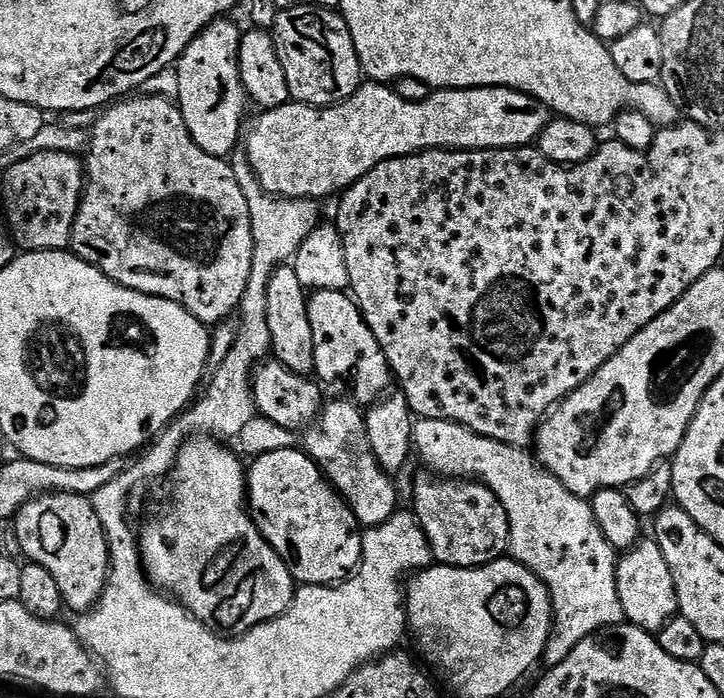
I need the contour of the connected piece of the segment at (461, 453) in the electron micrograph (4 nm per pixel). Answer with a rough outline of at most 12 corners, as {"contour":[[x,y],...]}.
{"contour":[[417,419],[433,473],[485,484],[552,595],[542,661],[625,623],[618,553],[525,449]]}

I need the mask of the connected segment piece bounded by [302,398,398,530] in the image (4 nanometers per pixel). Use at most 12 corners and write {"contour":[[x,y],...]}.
{"contour":[[325,403],[302,448],[361,529],[398,510],[365,413]]}

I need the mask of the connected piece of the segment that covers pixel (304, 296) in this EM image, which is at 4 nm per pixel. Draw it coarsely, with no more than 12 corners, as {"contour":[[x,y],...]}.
{"contour":[[291,263],[266,286],[271,355],[311,377],[309,293]]}

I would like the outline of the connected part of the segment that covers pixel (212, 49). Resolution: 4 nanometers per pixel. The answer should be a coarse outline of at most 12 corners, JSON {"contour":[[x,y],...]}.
{"contour":[[217,18],[174,65],[201,150],[231,157],[245,127],[242,28]]}

